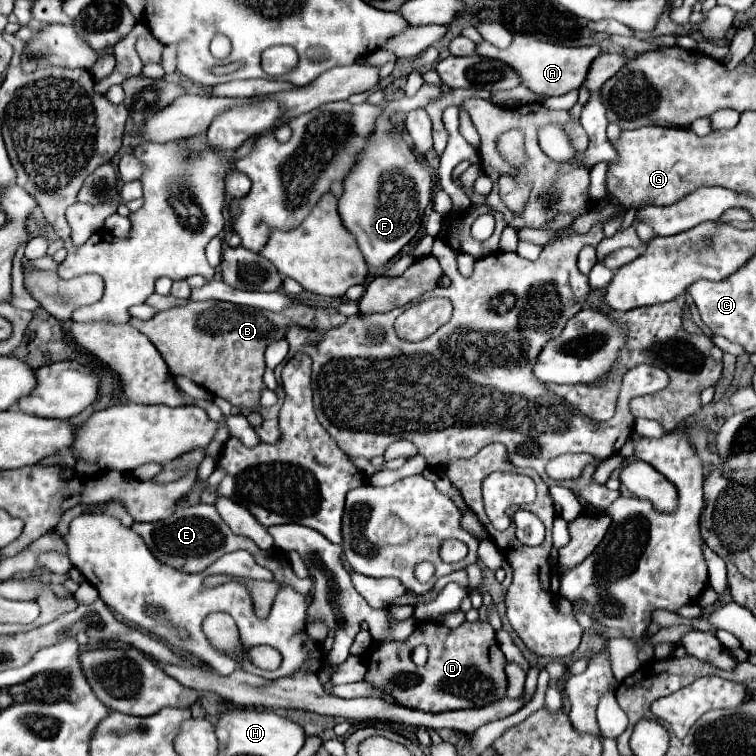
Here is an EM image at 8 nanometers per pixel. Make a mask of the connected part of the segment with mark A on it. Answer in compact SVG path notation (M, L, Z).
M516 35L508 49L498 49L498 47L482 41L476 45L476 53L482 57L506 61L508 65L518 69L518 75L522 77L526 87L530 87L536 93L552 97L552 95L564 95L572 89L578 89L586 81L586 73L590 71L594 57L598 57L602 53L602 47L600 45L560 47L560 45L538 41L534 37L528 37L528 35Z

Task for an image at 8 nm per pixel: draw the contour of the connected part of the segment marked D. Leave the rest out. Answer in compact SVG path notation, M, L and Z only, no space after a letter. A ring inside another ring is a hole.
M418 621L418 629L406 639L406 641L392 641L392 643L374 643L368 649L366 661L368 661L368 671L364 675L366 683L372 683L374 687L386 691L392 695L392 699L398 705L412 707L412 709L422 709L430 713L442 713L450 709L468 709L468 707L482 707L488 705L500 697L506 695L506 675L504 675L504 653L498 647L498 659L494 659L492 667L492 641L496 643L496 635L492 637L492 625L490 623L462 623L456 629L444 627L434 621ZM416 645L428 645L428 663L424 667L416 667L410 659L410 653Z

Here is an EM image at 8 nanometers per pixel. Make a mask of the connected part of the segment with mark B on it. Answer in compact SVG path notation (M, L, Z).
M188 301L184 307L160 311L148 321L132 317L130 325L154 343L172 375L184 375L212 395L234 405L240 403L244 409L252 409L258 407L260 391L264 387L264 349L268 343L284 337L286 325L296 323L302 327L318 325L318 329L332 329L344 321L346 315L336 309L308 307L300 303L290 305L290 309L282 309L282 313L270 313L224 301Z

